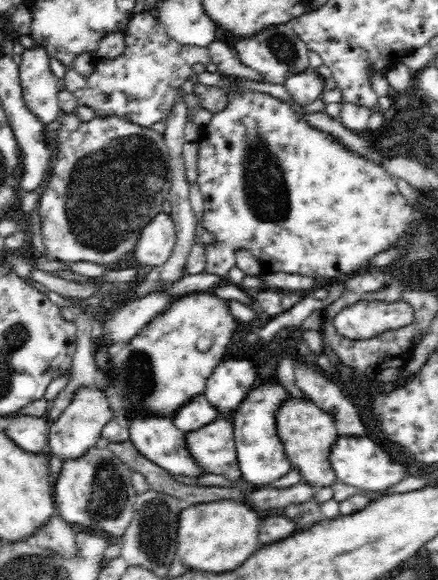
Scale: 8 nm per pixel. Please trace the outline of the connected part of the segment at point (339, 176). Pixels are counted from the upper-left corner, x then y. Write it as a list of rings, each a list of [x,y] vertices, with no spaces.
[[[227,90],[230,96],[230,104],[221,112],[213,113],[212,119],[202,127],[199,138],[199,162],[197,162],[197,182],[203,198],[203,226],[215,236],[215,241],[205,245],[206,270],[215,274],[226,276],[231,268],[235,267],[235,252],[243,249],[249,250],[261,264],[261,274],[266,276],[276,272],[289,272],[291,274],[302,274],[311,278],[328,278],[337,280],[341,274],[355,274],[365,271],[371,258],[377,254],[393,248],[410,228],[413,228],[415,217],[418,213],[413,209],[399,189],[395,178],[391,177],[383,167],[376,165],[358,154],[347,151],[343,144],[329,137],[329,133],[316,129],[307,123],[304,114],[294,111],[288,103],[273,97],[269,93],[251,90]]]

